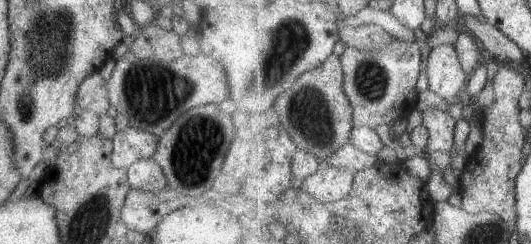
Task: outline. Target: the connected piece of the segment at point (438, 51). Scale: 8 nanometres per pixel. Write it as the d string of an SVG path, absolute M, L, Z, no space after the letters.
M446 43L432 50L426 69L429 88L448 102L473 85L473 78L465 71L456 45Z

